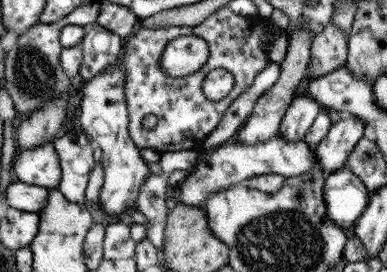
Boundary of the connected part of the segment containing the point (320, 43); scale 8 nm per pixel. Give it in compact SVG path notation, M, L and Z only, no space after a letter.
M328 24L318 31L311 44L308 77L322 78L347 62L347 36L344 30Z

